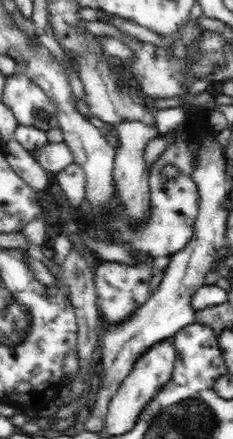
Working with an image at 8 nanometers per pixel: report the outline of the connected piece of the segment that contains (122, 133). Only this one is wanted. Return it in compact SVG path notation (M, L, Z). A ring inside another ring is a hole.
M124 120L120 126L112 127L118 137L119 147L115 148L115 159L113 166L113 179L115 180L116 192L122 201L124 213L128 216L130 225L141 223L150 210L150 186L149 171L146 169L144 150L150 140L154 140L159 135L157 126L149 126L140 120Z

